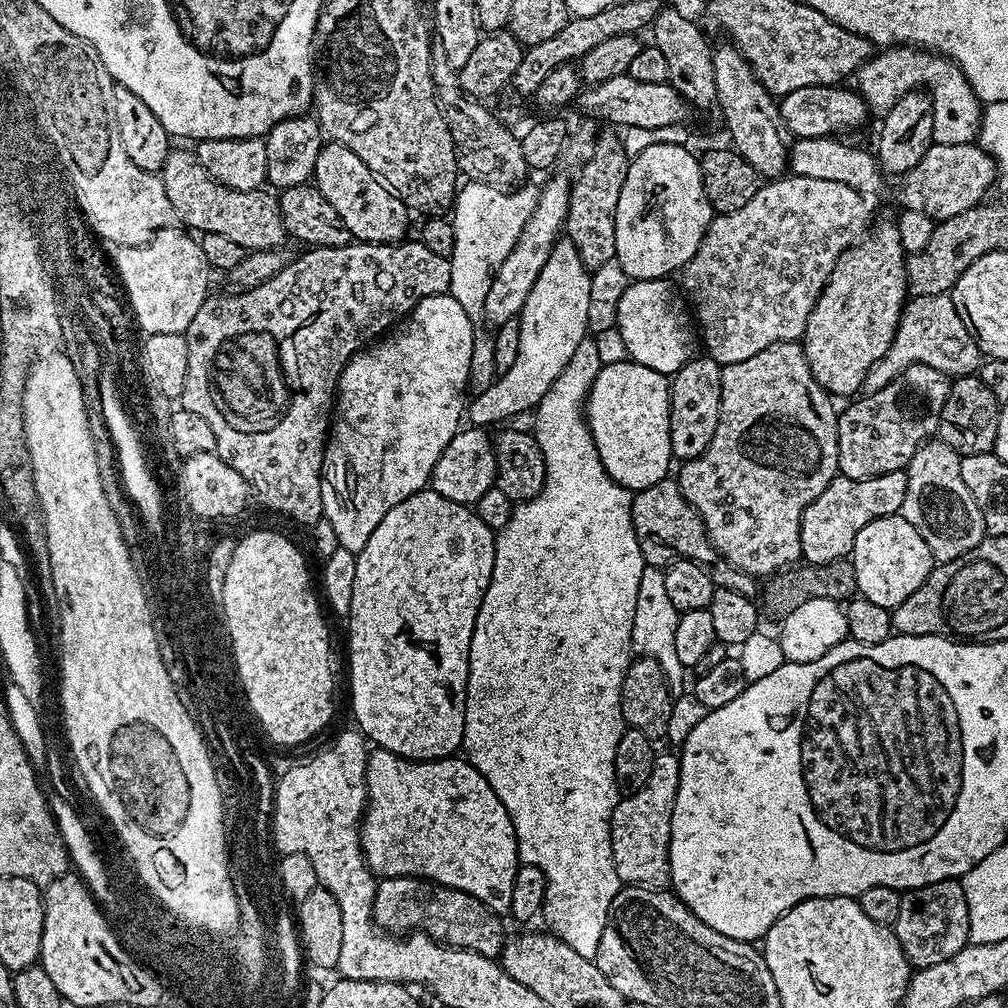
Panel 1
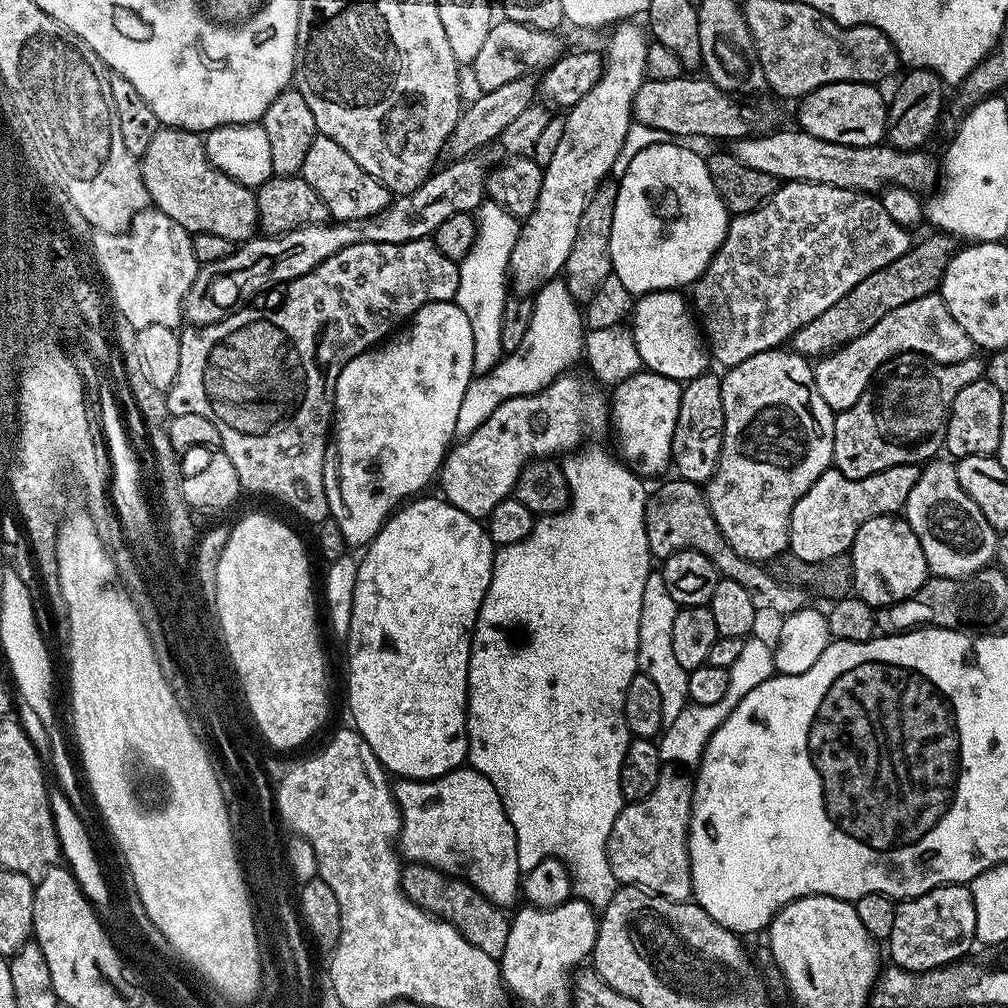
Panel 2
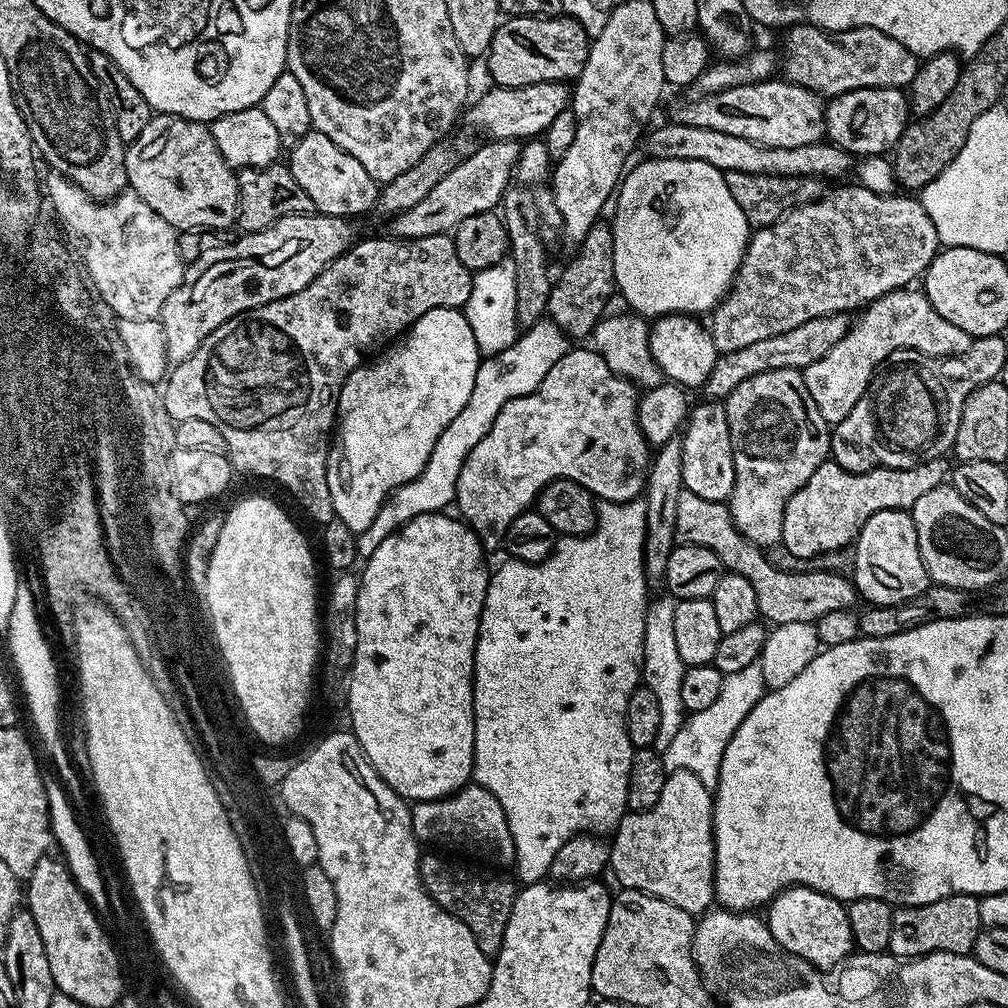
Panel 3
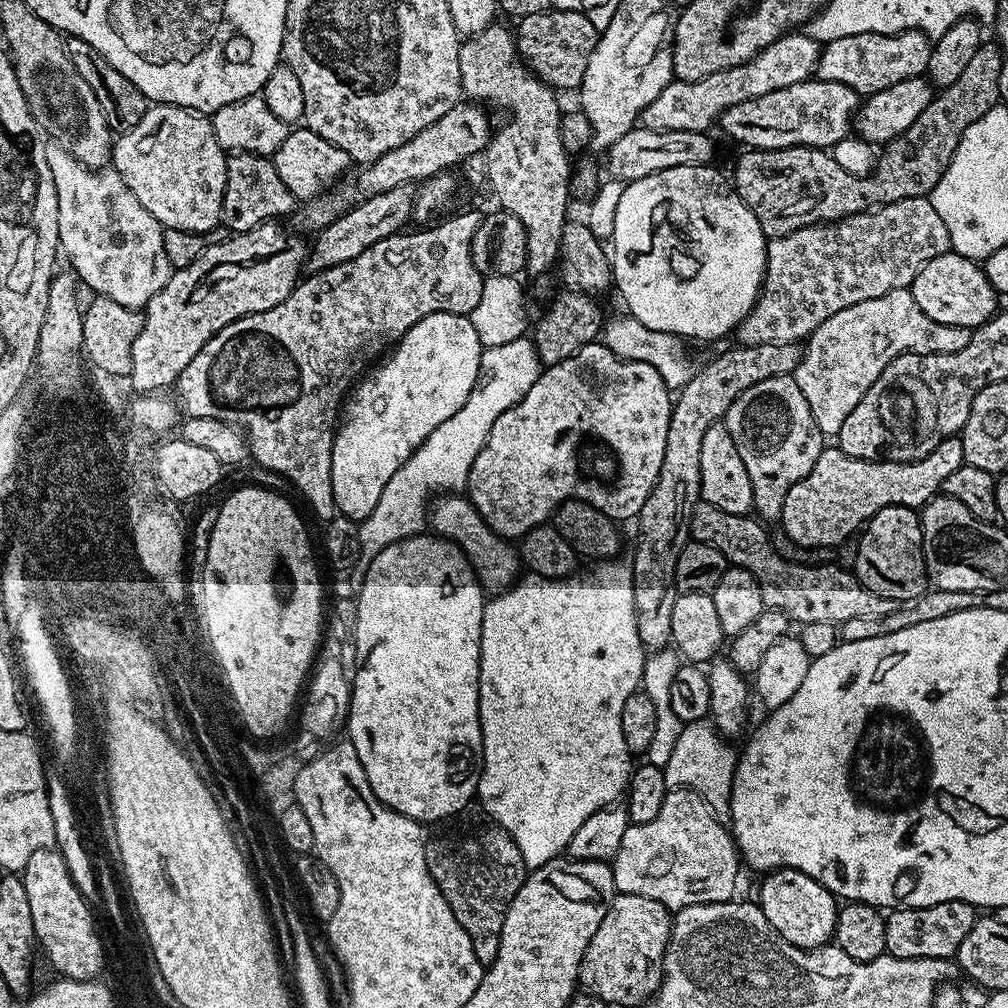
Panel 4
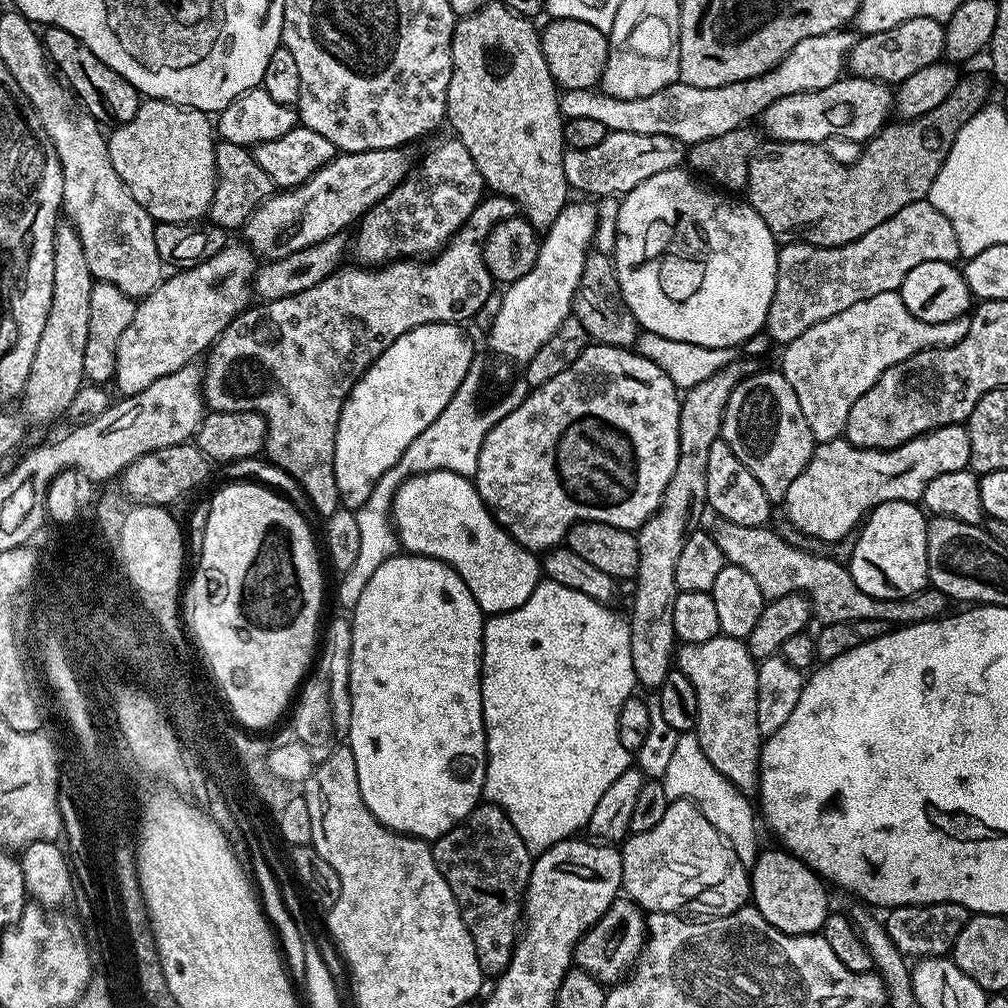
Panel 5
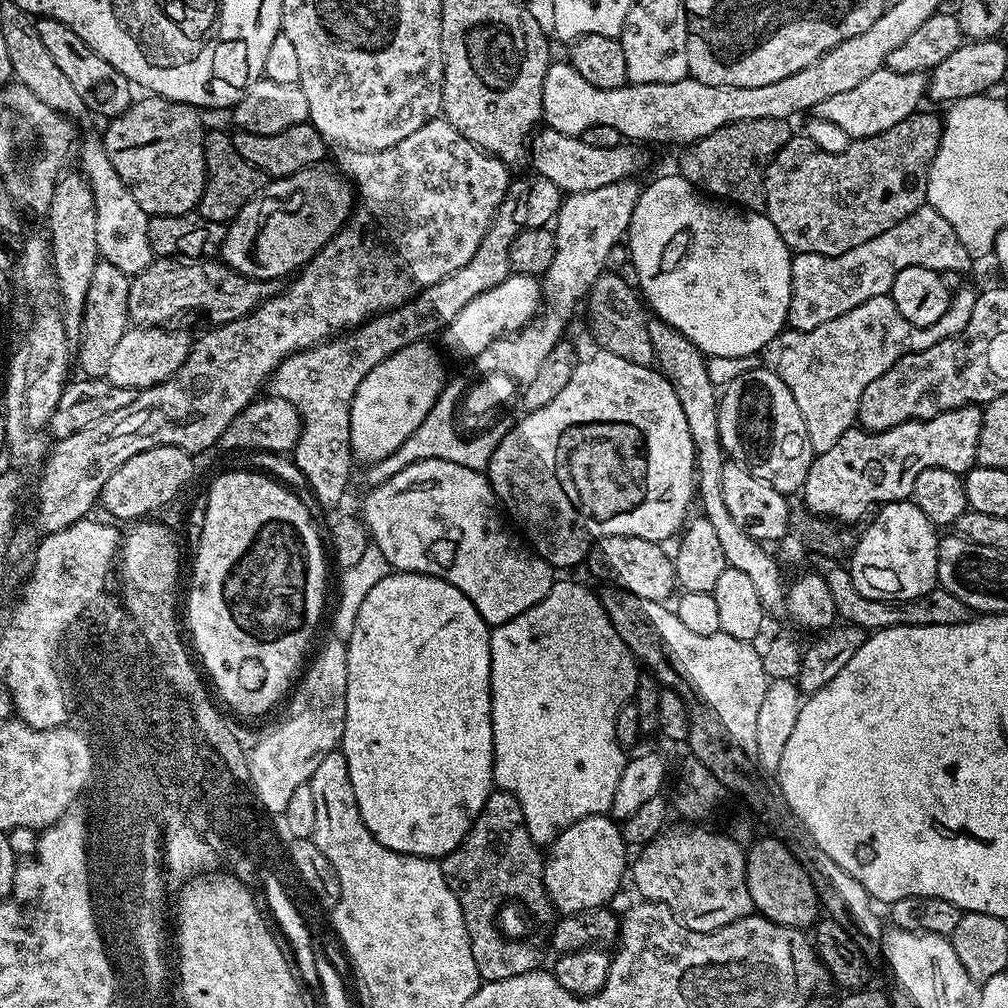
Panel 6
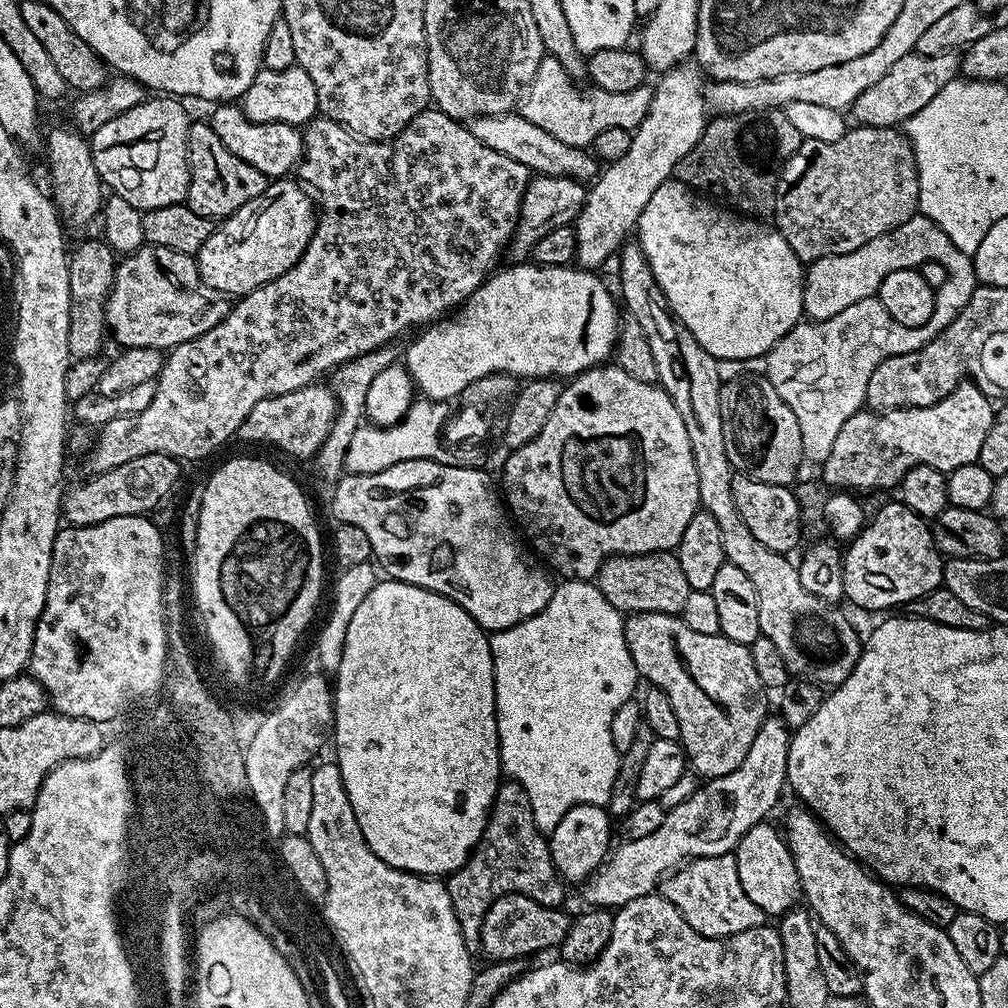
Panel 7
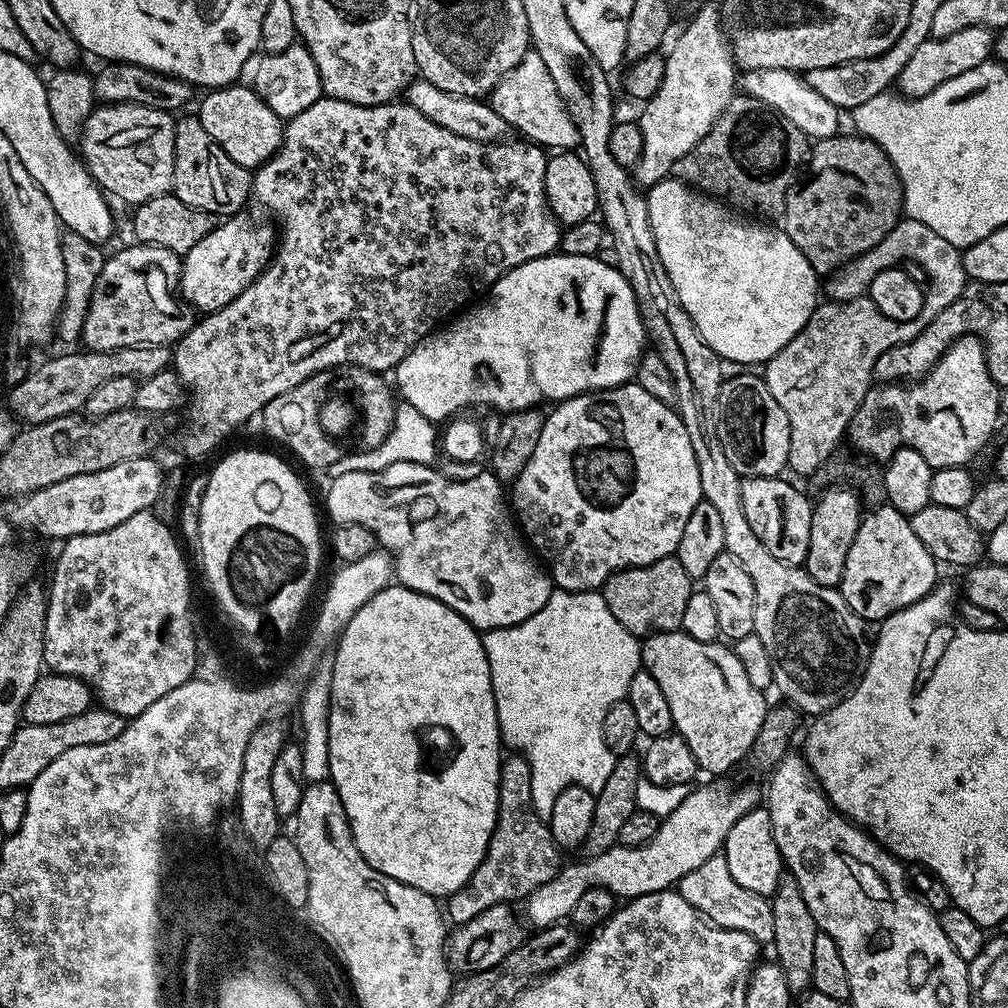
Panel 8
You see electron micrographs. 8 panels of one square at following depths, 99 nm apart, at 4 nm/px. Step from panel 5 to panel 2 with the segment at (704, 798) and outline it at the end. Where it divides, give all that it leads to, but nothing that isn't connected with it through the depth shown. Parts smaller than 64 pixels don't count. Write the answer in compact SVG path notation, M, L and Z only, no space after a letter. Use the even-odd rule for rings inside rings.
M755 636L743 639L741 653L737 661L729 668L728 684L725 697L719 702L711 703L710 706L689 703L684 707L674 722L668 724L661 733L657 744L659 746L659 758L661 763L673 764L684 768L692 768L699 765L701 754L705 744L712 737L714 730L726 720L730 710L734 708L755 686L775 675L773 660L773 645L762 638Z

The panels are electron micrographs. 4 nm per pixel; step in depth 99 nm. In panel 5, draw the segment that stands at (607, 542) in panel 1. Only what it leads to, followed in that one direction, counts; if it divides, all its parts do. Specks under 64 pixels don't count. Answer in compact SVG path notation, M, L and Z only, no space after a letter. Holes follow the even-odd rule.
M547 578L541 579L540 585L530 594L530 598L522 606L509 612L498 612L489 615L484 622L484 653L480 663L480 693L482 694L482 714L484 715L484 733L488 736L488 765L484 775L483 799L499 806L514 822L514 830L526 842L529 852L539 854L563 840L573 839L579 830L587 829L590 814L594 814L594 806L611 786L618 774L630 766L630 753L622 746L622 738L618 738L618 710L622 710L622 702L634 695L637 687L634 666L630 662L629 621L618 613L612 612L609 605L600 604L594 598L582 594L578 590L570 590L570 586L562 586Z

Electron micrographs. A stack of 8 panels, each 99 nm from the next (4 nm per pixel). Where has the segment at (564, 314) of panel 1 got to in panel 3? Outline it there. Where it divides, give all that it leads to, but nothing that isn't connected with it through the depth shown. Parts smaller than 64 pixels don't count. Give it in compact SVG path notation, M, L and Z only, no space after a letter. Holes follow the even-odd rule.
M545 318L527 329L522 338L518 339L506 354L499 357L498 362L492 358L485 359L471 400L458 414L458 418L454 418L454 422L450 422L450 426L442 430L438 442L434 442L434 450L422 474L417 480L411 480L397 488L380 507L374 522L370 522L370 526L366 526L366 530L357 535L360 556L366 558L374 554L374 550L378 550L378 545L386 542L390 534L394 534L397 528L418 518L420 514L445 511L455 501L458 474L462 470L466 454L470 454L470 450L478 446L481 435L488 431L488 426L494 422L498 410L502 410L506 402L521 394L533 392L542 382L542 378L550 374L550 366L554 366L554 362L558 362L558 358L565 356L569 350L569 337L564 335L563 330L552 319Z

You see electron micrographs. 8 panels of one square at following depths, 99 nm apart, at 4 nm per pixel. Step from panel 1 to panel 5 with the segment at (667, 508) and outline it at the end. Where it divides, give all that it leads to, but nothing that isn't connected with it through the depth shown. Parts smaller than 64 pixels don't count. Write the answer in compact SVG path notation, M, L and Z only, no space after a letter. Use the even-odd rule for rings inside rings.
M717 519L716 525L710 528L714 542L718 542L718 550L722 550L725 561L736 564L746 574L758 582L758 590L762 590L765 601L777 600L786 594L801 592L812 604L815 619L821 625L850 622L851 620L881 620L889 626L921 624L923 620L935 620L947 613L950 607L948 597L931 586L924 591L898 598L874 598L866 594L866 590L858 590L858 582L854 582L851 571L838 561L807 553L784 542L772 526L738 526L738 522Z

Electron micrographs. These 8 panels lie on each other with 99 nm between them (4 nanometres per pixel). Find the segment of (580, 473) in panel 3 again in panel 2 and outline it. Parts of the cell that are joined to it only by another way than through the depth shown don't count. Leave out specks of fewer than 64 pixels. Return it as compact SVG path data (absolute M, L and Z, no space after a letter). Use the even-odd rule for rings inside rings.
M572 375L559 376L541 392L502 402L478 430L467 433L461 444L455 443L444 457L438 473L443 499L466 514L487 518L498 502L515 493L520 471L529 460L571 453L585 443L587 432L592 436L602 435L604 428L606 432L610 424L609 397L605 393L603 396L599 392L601 389L587 375Z

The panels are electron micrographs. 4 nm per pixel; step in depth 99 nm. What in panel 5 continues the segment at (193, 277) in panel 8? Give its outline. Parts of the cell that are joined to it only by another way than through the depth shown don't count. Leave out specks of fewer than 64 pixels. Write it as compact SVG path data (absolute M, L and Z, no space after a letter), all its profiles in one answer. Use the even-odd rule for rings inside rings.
M403 147L337 154L305 184L277 191L252 213L242 229L247 247L265 261L281 260L286 254L294 254L294 250L306 250L306 246L341 235L348 230L344 228L351 229L364 213L408 179L414 167L414 156L412 160L408 151Z

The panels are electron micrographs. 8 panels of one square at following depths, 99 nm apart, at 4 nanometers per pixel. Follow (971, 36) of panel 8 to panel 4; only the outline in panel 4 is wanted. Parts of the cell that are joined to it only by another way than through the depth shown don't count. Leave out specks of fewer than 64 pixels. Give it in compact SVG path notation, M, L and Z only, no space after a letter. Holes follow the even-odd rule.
M803 80L794 86L786 86L782 90L770 90L770 94L762 94L762 98L754 98L750 102L738 102L738 106L730 106L719 118L718 128L745 149L778 150L779 148L823 148L830 150L840 140L845 140L854 128L854 117L862 103L861 97L850 86L842 86L842 82L826 82L825 80Z

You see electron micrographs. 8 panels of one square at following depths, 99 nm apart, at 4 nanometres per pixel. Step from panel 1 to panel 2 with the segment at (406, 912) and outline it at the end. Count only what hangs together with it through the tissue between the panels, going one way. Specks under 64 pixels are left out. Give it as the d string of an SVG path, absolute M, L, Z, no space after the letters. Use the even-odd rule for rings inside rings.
M405 863L400 869L400 888L420 908L441 920L455 926L465 938L482 954L499 961L506 950L509 917L505 909L486 899L474 886L470 886L459 876L448 876L442 870L428 864Z

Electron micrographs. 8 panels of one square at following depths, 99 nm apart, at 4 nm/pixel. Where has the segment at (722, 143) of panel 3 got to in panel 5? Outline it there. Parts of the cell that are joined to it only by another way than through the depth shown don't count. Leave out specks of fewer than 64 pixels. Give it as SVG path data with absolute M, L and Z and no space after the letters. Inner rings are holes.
M609 132L598 146L590 150L568 148L564 154L564 173L569 189L576 188L588 198L603 196L623 197L624 193L634 190L646 178L662 174L662 170L681 167L686 160L686 146L664 134L630 134L629 132Z

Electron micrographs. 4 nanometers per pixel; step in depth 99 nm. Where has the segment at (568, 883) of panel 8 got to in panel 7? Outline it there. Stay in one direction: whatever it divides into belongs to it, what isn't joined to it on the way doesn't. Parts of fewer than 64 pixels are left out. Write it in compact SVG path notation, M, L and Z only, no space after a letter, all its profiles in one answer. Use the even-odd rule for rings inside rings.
M765 715L758 734L754 734L754 742L750 750L746 750L746 758L738 770L730 770L730 774L713 776L707 782L701 783L696 793L686 798L678 806L667 809L662 818L662 826L654 830L654 834L637 840L624 840L617 843L609 851L607 860L600 865L596 875L588 877L579 885L580 896L585 905L615 910L623 908L626 902L634 902L634 898L653 895L658 885L669 872L681 864L696 860L700 856L717 856L727 852L735 853L736 843L750 830L750 826L765 823L772 812L772 807L780 800L780 795L786 792L788 779L788 751L792 741L792 732L779 715Z

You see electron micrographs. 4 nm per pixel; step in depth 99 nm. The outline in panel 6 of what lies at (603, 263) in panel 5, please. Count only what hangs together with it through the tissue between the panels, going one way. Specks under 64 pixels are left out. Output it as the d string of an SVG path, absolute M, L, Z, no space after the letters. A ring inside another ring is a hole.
M603 271L589 289L586 297L588 328L596 339L595 347L599 351L618 354L618 358L626 358L626 362L651 365L656 359L656 351L650 342L650 316L637 289L629 281L628 285L623 278L623 275L615 272Z

